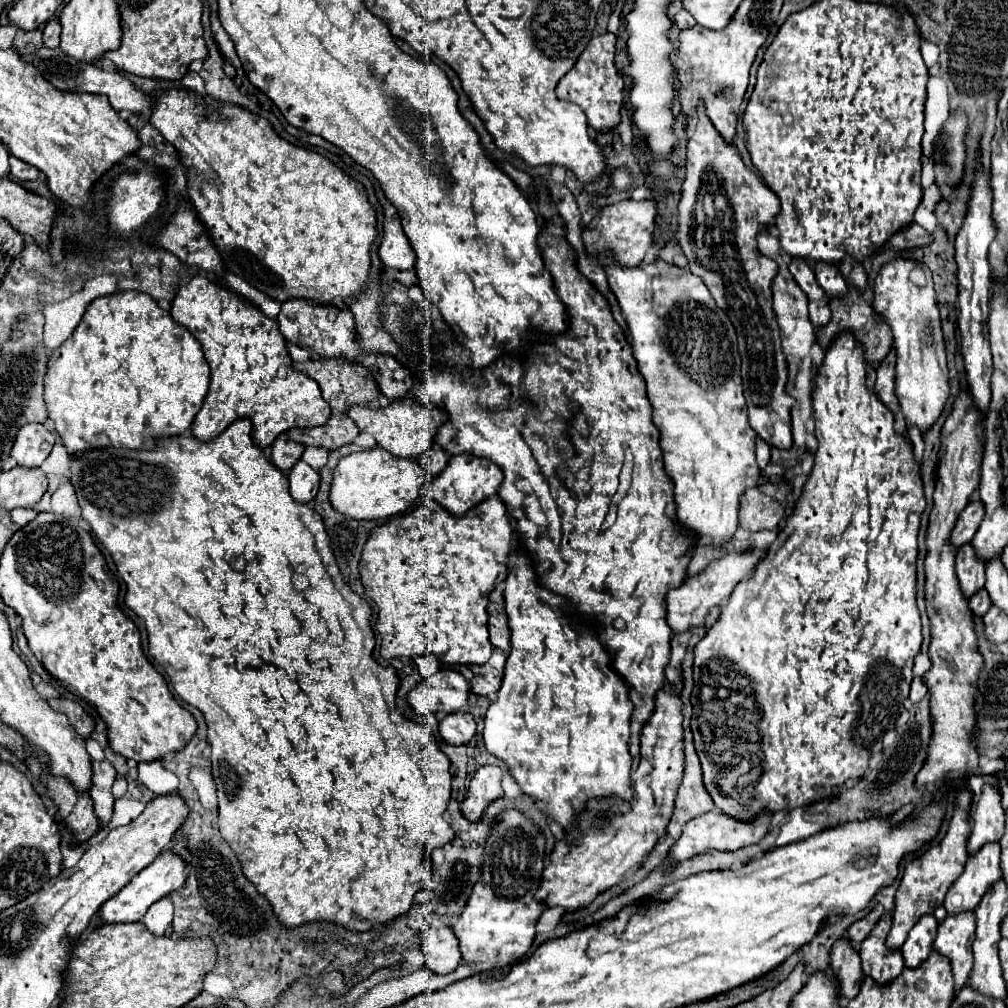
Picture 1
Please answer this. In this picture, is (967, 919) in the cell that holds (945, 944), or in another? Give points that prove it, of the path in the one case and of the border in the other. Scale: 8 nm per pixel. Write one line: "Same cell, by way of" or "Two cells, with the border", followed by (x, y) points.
Same cell, by way of (942, 940), (951, 937)

